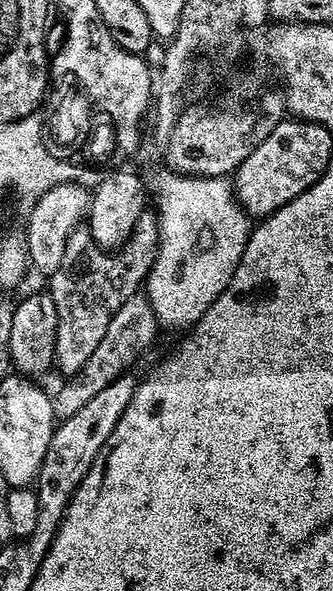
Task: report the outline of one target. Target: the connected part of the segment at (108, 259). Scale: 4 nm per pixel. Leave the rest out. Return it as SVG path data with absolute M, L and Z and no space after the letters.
M146 210L135 222L135 230L120 250L100 248L89 237L88 227L76 228L67 238L63 249L63 262L59 270L48 277L47 291L57 307L57 341L55 342L55 364L61 367L62 377L72 378L95 354L95 346L107 334L107 322L144 285L146 276L153 269L157 257L157 243L161 240L161 226L156 211Z

